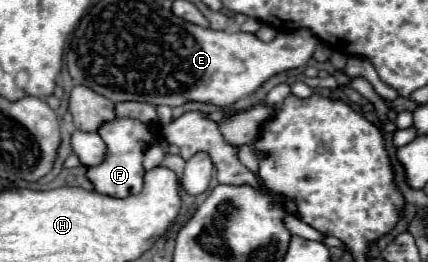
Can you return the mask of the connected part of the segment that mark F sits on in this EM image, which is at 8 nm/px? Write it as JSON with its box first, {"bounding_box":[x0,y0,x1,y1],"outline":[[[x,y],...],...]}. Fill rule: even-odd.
{"bounding_box":[86,120,162,198],"outline":[[[110,120],[98,128],[98,134],[106,144],[106,156],[98,166],[86,168],[86,178],[92,182],[94,190],[104,196],[116,198],[140,192],[140,188],[144,186],[144,172],[146,172],[144,156],[150,146],[156,146],[160,142],[162,138],[160,130],[156,128],[156,132],[152,132],[152,128],[148,128],[148,124],[140,124],[140,120]]]}

